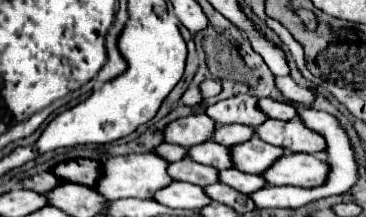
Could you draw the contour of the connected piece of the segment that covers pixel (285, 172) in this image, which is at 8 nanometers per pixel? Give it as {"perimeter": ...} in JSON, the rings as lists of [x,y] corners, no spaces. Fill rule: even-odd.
{"perimeter":[[[291,153],[281,157],[273,167],[269,167],[263,177],[269,185],[319,187],[329,177],[329,163],[315,155]]]}

